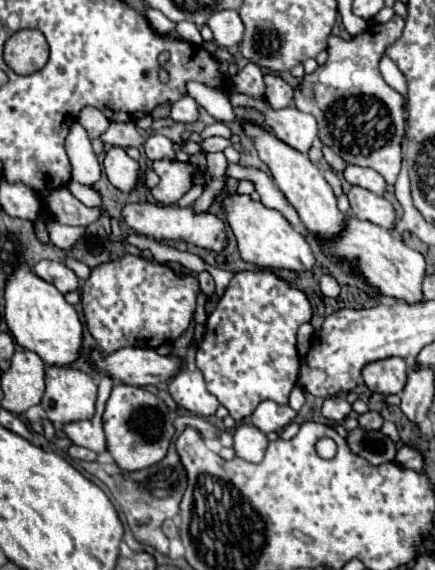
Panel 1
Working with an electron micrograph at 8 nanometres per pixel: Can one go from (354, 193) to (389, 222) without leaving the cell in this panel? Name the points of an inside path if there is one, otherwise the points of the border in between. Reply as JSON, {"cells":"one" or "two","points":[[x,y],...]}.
{"cells":"one","points":[[369,208]]}

